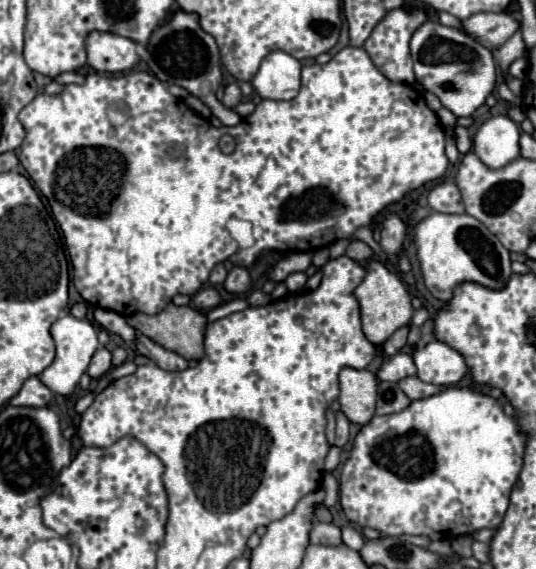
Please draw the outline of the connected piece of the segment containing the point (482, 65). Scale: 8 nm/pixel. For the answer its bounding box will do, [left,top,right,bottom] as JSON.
[410,20,496,116]

